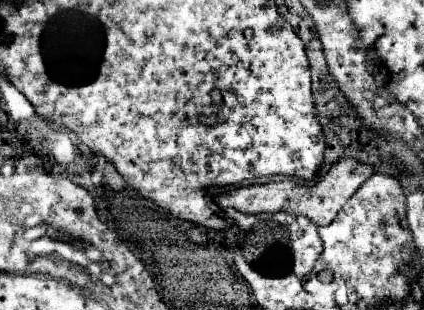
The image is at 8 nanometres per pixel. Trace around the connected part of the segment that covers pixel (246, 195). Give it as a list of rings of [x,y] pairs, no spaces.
[[[342,157],[336,165],[332,165],[332,169],[320,177],[320,181],[312,187],[304,187],[304,185],[296,185],[291,180],[276,181],[267,184],[254,184],[252,187],[240,187],[240,189],[232,189],[226,195],[216,197],[216,203],[222,209],[236,209],[240,213],[278,213],[278,211],[286,211],[292,215],[304,215],[310,221],[314,221],[316,225],[328,225],[334,221],[336,213],[344,207],[344,203],[354,195],[354,191],[374,173],[374,169],[370,165],[358,163],[352,157]]]

